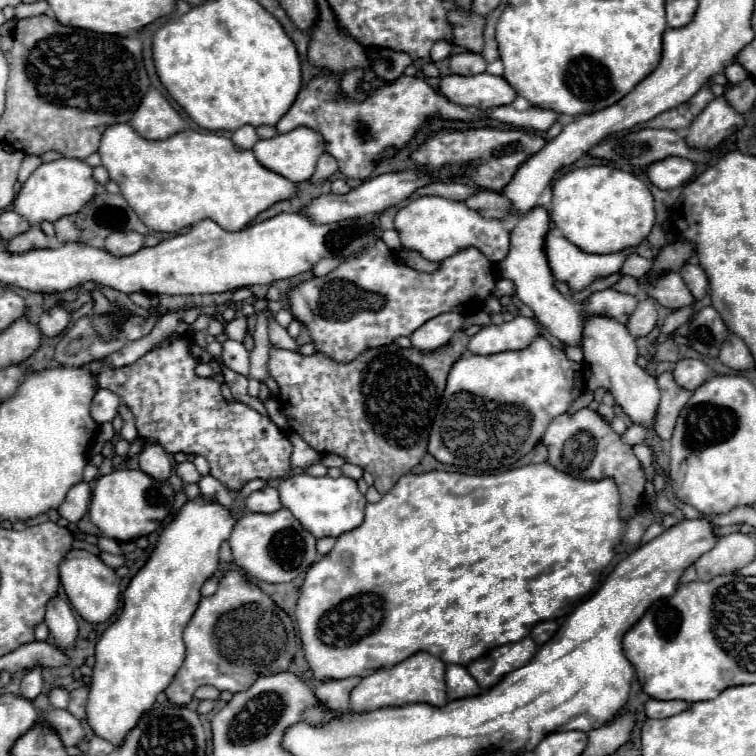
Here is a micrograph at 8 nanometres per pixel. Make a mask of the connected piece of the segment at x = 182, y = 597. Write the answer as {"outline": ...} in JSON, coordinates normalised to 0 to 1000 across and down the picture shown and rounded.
{"outline":[[[249,661],[214,701],[196,743],[172,767],[161,791],[161,810],[127,852],[127,878],[114,931],[116,958],[127,974],[161,987],[185,947],[201,937],[206,921],[230,899],[246,870],[241,836],[267,791],[267,772],[288,754],[288,728],[304,712],[312,685],[286,661]]]}

